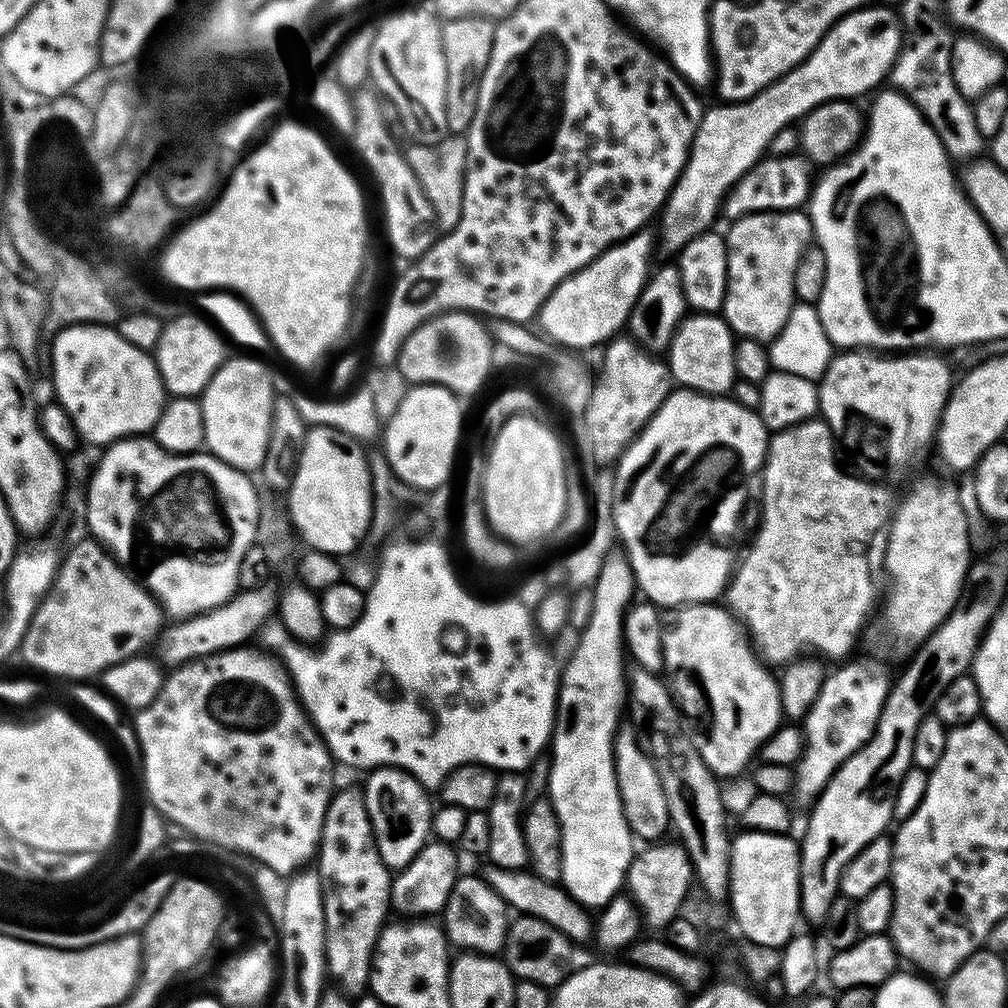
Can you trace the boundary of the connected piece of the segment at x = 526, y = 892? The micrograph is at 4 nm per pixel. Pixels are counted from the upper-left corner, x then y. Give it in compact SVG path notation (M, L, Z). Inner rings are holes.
M488 866L482 872L496 893L499 894L513 913L542 918L542 922L550 922L550 926L566 934L573 942L591 941L594 936L594 916L583 904L578 903L571 894L559 883L538 878L530 870L513 870Z

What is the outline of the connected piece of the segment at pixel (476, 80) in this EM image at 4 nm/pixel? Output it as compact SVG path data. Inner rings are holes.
M467 16L444 20L440 37L446 54L446 126L449 133L464 134L474 122L482 74L490 62L496 24L487 16Z

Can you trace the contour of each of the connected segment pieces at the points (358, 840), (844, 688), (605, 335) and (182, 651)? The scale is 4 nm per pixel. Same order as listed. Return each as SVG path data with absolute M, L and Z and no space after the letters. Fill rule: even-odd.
M359 787L344 788L328 801L324 825L318 849L320 885L324 891L324 917L326 918L326 942L323 946L326 972L336 979L335 987L349 998L356 998L368 988L368 975L372 972L372 957L376 939L389 919L393 877L390 869L378 854L376 839L372 833L370 814L366 810L363 791Z
M860 656L825 675L818 698L802 721L805 747L794 768L798 799L815 801L842 762L872 736L891 685L887 668L870 656Z
M641 230L636 235L629 236L628 239L612 245L599 258L587 264L585 268L581 268L572 276L567 276L549 294L547 302L540 308L538 321L540 320L541 330L539 331L553 344L563 346L568 350L592 348L595 344L601 343L600 345L603 345L605 342L611 341L619 333L616 331L627 325L628 318L632 315L632 308L636 305L637 298L640 297L640 291L648 282L650 275L648 263L652 260L652 240L654 244L653 233L651 236L648 230Z
M266 588L245 589L228 600L227 603L213 608L209 612L199 616L187 617L177 621L172 628L163 631L158 645L160 644L160 656L168 666L179 666L189 660L200 659L210 656L215 652L239 647L250 636L255 637L262 626L269 621L276 606L274 596L266 591Z

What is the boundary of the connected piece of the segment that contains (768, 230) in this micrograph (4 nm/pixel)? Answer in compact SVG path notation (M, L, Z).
M804 210L786 212L752 212L727 225L727 288L722 309L722 319L737 337L745 340L775 341L786 326L790 310L797 303L794 276L802 254L813 243L812 217Z

